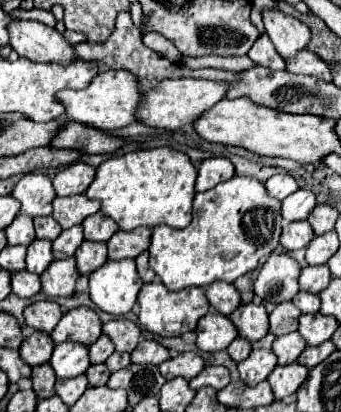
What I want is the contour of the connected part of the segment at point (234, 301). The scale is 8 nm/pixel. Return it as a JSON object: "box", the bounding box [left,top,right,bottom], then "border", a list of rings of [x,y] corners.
{"box":[206,282,240,316],"border":[[[228,282],[210,284],[206,288],[206,296],[208,296],[210,306],[224,316],[232,314],[240,306],[240,292],[236,290],[234,284],[228,284]]]}

